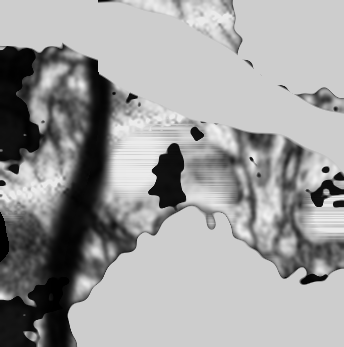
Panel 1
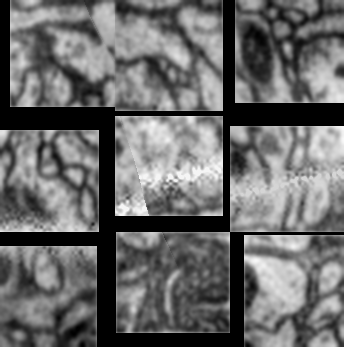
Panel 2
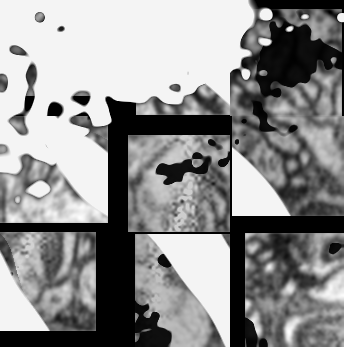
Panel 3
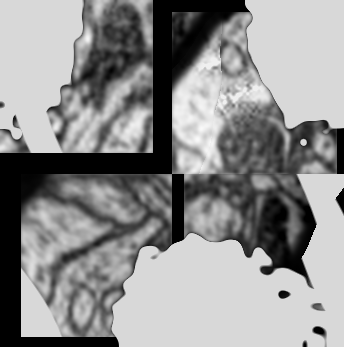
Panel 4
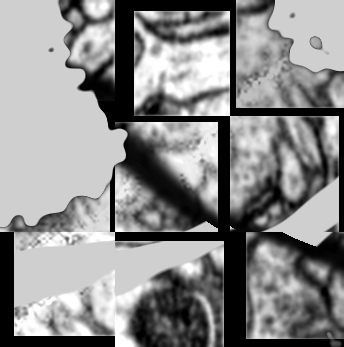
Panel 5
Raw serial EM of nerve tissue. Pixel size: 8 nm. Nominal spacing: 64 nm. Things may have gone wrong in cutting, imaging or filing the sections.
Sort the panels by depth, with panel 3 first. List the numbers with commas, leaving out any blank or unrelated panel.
3, 4, 1, 2, 5

